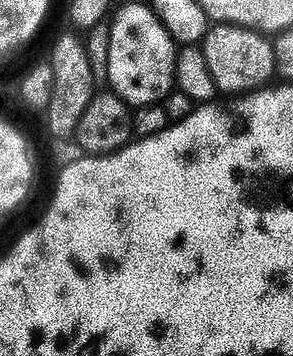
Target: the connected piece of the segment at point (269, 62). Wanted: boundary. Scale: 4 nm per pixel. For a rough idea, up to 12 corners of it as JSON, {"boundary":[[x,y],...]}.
{"boundary":[[214,24],[202,51],[218,90],[254,92],[277,73],[274,44]]}

